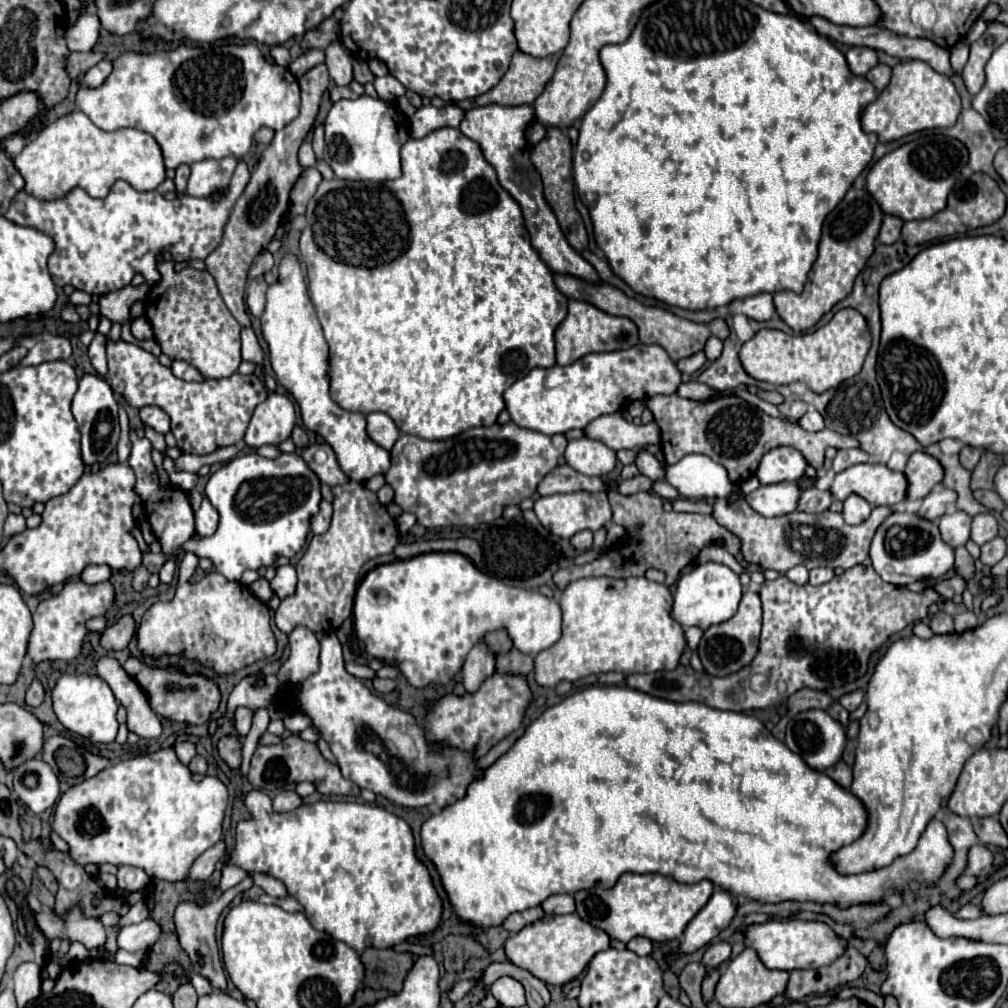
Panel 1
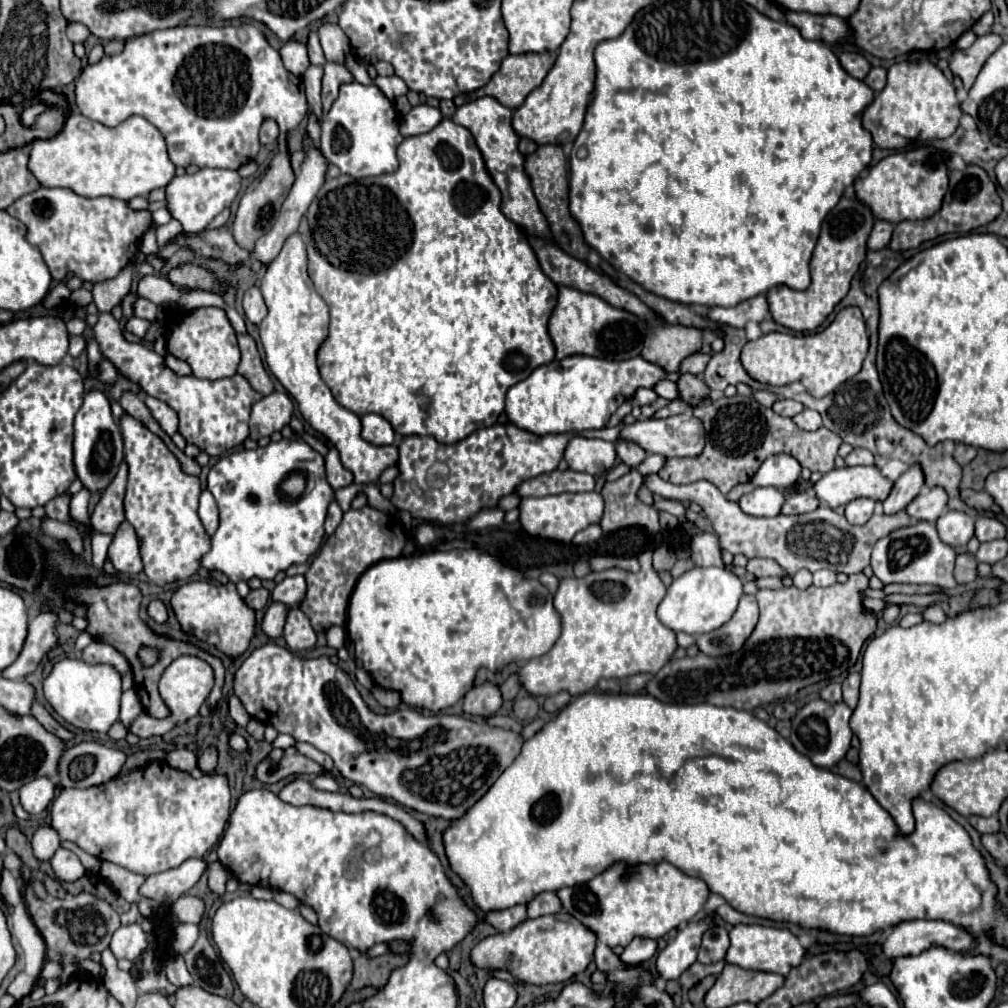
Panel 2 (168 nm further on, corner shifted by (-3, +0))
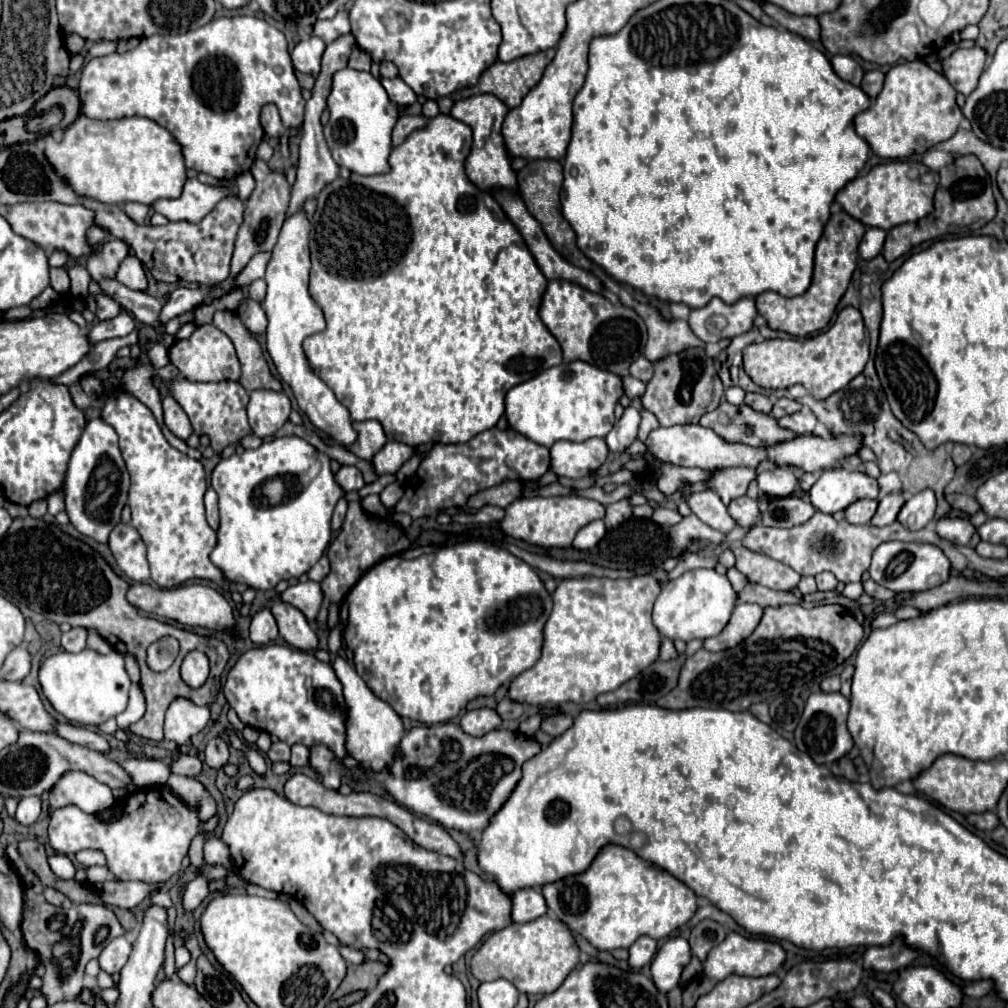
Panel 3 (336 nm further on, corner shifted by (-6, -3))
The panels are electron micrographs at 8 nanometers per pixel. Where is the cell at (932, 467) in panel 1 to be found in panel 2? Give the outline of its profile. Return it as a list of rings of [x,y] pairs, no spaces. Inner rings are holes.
[[[912,465],[902,477],[896,479],[894,489],[890,491],[890,495],[882,501],[882,509],[886,515],[898,513],[902,511],[922,489],[924,485],[924,475],[920,471],[918,465]]]

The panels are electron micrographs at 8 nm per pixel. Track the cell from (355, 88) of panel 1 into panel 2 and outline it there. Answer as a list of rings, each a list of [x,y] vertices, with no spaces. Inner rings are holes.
[[[326,61],[324,65],[324,79],[322,79],[322,113],[326,115],[332,103],[338,97],[338,87],[342,83],[354,81],[350,71],[344,65],[338,65],[334,61]]]

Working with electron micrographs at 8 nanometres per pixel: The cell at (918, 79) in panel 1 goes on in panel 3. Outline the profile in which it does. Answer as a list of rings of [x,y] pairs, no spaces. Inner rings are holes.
[[[923,60],[895,64],[887,76],[881,94],[861,114],[855,116],[855,130],[865,138],[871,150],[881,158],[907,158],[923,154],[939,142],[949,140],[963,120],[955,102],[955,88],[943,74],[935,72]]]

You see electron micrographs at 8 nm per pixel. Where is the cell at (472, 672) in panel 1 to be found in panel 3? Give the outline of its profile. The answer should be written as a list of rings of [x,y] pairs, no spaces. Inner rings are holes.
[[[479,708],[479,710],[469,710],[461,718],[461,728],[469,732],[471,736],[483,736],[489,730],[499,728],[501,716],[493,708]]]

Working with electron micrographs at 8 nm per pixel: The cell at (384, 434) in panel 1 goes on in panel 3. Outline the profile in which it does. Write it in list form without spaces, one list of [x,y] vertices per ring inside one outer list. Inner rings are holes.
[[[365,420],[353,424],[357,430],[357,442],[349,448],[355,456],[363,460],[371,460],[377,450],[381,450],[387,444],[387,436],[383,432],[383,426],[377,420]]]

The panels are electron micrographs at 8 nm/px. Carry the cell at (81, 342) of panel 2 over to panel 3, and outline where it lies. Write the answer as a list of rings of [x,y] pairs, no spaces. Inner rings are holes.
[[[119,314],[119,316],[115,316],[113,320],[97,322],[97,324],[91,328],[87,340],[89,340],[89,344],[97,344],[97,342],[103,342],[103,340],[109,340],[109,338],[127,336],[133,328],[135,328],[133,316],[129,316],[129,314]]]

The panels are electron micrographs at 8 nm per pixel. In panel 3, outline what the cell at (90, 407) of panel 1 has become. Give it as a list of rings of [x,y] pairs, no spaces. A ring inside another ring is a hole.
[[[95,416],[85,424],[83,434],[71,454],[63,490],[65,510],[69,514],[71,524],[81,534],[87,534],[97,542],[107,542],[109,532],[115,524],[119,524],[121,508],[127,502],[129,472],[121,458],[117,432],[101,416]]]

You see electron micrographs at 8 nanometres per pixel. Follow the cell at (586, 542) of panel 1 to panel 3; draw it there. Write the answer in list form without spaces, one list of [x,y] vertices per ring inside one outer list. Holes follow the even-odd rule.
[[[595,520],[591,524],[587,524],[585,528],[581,528],[573,540],[573,546],[577,550],[589,550],[593,548],[601,538],[605,536],[605,524],[603,520]]]

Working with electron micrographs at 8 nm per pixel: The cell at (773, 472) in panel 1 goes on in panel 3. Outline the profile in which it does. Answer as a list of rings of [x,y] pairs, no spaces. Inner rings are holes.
[[[773,468],[767,472],[761,472],[757,476],[759,490],[767,496],[791,496],[797,488],[797,478],[791,470],[785,468]]]

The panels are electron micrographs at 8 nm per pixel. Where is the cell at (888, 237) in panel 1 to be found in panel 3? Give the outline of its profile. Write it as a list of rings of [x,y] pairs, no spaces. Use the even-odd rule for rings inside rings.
[[[867,228],[865,236],[863,236],[861,244],[859,244],[861,258],[871,260],[871,258],[879,256],[881,250],[883,250],[883,244],[885,244],[885,236],[887,236],[887,232],[881,230],[881,228]]]

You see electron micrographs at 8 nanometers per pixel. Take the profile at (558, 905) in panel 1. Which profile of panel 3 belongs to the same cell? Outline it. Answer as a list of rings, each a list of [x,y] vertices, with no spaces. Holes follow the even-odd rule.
[[[525,888],[521,892],[515,892],[513,898],[513,922],[531,922],[547,914],[547,902],[539,890]]]

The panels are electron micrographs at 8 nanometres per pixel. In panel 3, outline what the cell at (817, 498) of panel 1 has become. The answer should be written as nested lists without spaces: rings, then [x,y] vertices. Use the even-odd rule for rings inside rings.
[[[787,496],[787,498],[771,498],[763,510],[763,522],[765,526],[777,526],[777,528],[791,528],[795,524],[803,524],[815,514],[815,508],[809,500]]]

